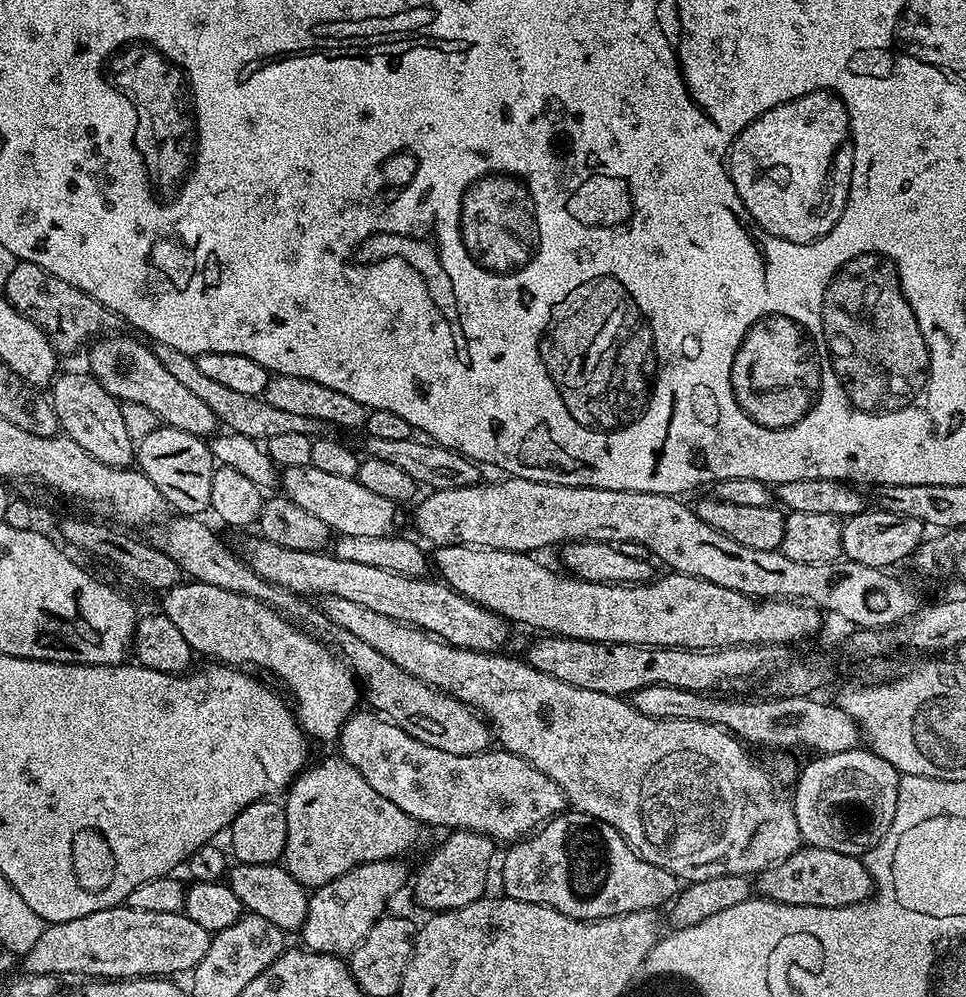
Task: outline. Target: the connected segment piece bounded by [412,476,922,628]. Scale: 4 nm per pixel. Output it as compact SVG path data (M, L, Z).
M517 476L500 479L504 480L498 481L497 484L481 482L458 490L429 491L428 497L415 505L416 513L412 516L417 530L420 531L419 539L429 540L436 548L473 544L476 548L497 548L529 554L539 553L539 548L548 548L551 544L563 546L574 540L602 540L617 546L634 542L641 544L657 561L660 559L665 564L665 569L709 580L726 590L738 590L744 596L807 602L825 613L833 612L834 615L849 620L856 628L888 628L891 624L900 624L915 615L922 607L922 601L916 597L915 590L910 585L903 584L898 577L891 576L891 571L874 566L862 566L847 558L821 564L794 562L794 558L786 558L786 554L779 550L771 552L742 546L742 542L726 538L722 530L706 526L706 522L698 518L695 510L689 505L687 508L683 504L685 501L675 496L630 490L558 486L530 482Z

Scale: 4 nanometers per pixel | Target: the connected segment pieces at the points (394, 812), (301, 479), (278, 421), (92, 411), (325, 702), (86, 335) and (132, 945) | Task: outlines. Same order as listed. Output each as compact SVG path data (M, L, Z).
M333 754L314 764L305 767L292 781L286 792L288 801L282 804L286 814L286 846L282 864L288 873L305 888L315 890L359 864L407 857L416 840L417 821L398 810L394 802L382 798L382 794L378 794L378 790L374 790L374 786L370 786L370 782L366 782L366 778L362 778L362 774L358 774L358 770L354 770L343 756Z
M311 466L286 468L282 472L282 492L294 502L294 506L302 506L302 510L315 514L321 522L326 522L333 533L362 538L393 535L397 505L386 502L386 498L381 498L371 490L366 490L366 486L362 486L356 479L338 478Z
M156 344L154 351L158 362L162 362L162 366L166 366L166 370L174 379L182 382L182 386L186 386L186 390L191 390L201 402L206 402L206 406L210 406L210 410L214 410L217 421L227 431L237 432L257 442L267 442L279 434L306 434L316 438L325 433L326 425L320 419L287 413L286 410L270 406L270 402L266 402L259 396L237 394L235 390L230 390L227 386L221 386L218 382L214 382L209 376L202 374L202 370L198 370L193 357L188 356L182 350L174 350L174 346Z
M61 371L50 385L50 399L58 414L60 432L69 436L86 454L98 458L111 468L127 468L134 460L134 442L126 434L126 425L122 422L121 401L107 392L91 371Z
M181 582L163 593L164 605L162 611L174 626L186 638L193 653L197 657L209 656L212 662L219 662L229 666L252 666L257 664L268 672L273 672L286 687L292 691L291 703L297 720L300 721L305 733L313 741L339 741L340 728L349 720L353 712L357 711L362 700L362 689L352 674L352 669L343 659L326 644L321 644L310 634L300 631L295 624L290 623L282 614L275 612L260 600L255 600L242 594L234 594L234 590L221 590L219 586L210 586L199 582Z
M21 260L13 265L4 284L3 299L9 300L18 314L30 318L34 326L41 328L57 353L76 352L80 347L83 349L89 342L115 333L119 329L116 327L121 327L122 321L116 313L103 308L82 290L70 286L70 282L62 282L62 278L42 270L42 266L34 266L34 262Z
M127 906L118 908L107 908L106 910L94 910L94 914L86 914L86 918L74 918L70 922L62 922L61 924L47 925L42 934L42 938L38 938L38 942L34 942L34 946L23 957L25 973L33 976L55 976L57 978L65 978L64 976L84 976L80 978L107 978L110 980L135 980L137 978L176 978L179 972L191 973L196 969L198 964L202 962L202 958L206 957L206 952L210 950L213 933L202 930L202 926L198 926L198 922L194 922L189 916L185 916L183 912L175 912L174 914L161 914L151 912L150 910L134 910Z

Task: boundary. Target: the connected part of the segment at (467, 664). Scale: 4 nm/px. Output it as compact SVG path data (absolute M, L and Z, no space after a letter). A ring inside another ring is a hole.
M333 596L323 597L322 607L326 618L334 626L342 626L342 630L350 630L350 634L355 634L362 638L369 646L374 646L378 654L390 658L394 666L402 666L406 674L426 682L432 688L437 688L439 692L461 700L464 704L469 704L475 708L485 720L488 721L495 739L500 740L499 747L505 752L513 752L516 756L521 756L530 766L542 770L546 778L558 782L558 786L564 791L564 799L575 811L585 812L618 830L624 835L624 841L636 851L646 862L657 864L660 868L665 868L670 874L674 874L677 881L691 882L694 880L705 880L706 878L718 878L722 874L738 874L739 876L751 877L767 870L771 864L780 864L790 854L794 854L801 846L800 831L798 822L794 818L791 799L787 795L776 789L777 781L768 777L768 772L759 764L752 760L752 756L747 747L731 732L724 728L719 728L716 724L706 722L690 722L689 720L655 720L646 718L646 714L638 714L627 699L610 694L598 694L598 690L582 690L578 686L570 686L566 682L558 682L558 678L550 678L550 674L542 674L534 670L523 659L515 660L512 656L505 654L495 654L492 652L475 652L465 648L455 648L453 644L448 644L445 640L440 640L429 632L414 627L412 624L402 624L399 620L391 620L375 610L366 610L366 606L358 606L358 602L346 602L346 598L334 598Z

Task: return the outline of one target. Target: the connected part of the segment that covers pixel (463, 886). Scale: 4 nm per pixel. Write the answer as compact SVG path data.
M452 830L445 836L448 837L425 858L424 865L417 872L415 869L410 884L417 902L432 914L470 906L470 902L481 899L488 884L488 867L492 864L492 837L463 830Z

